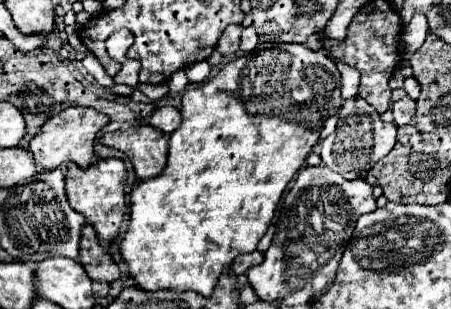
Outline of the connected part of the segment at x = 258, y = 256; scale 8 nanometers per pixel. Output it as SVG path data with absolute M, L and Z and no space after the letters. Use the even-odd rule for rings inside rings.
M255 250L253 254L241 254L241 256L237 256L237 258L233 260L233 264L231 264L229 270L233 270L233 274L239 276L239 274L245 274L251 266L257 266L257 264L261 264L261 262L263 262L263 254Z

